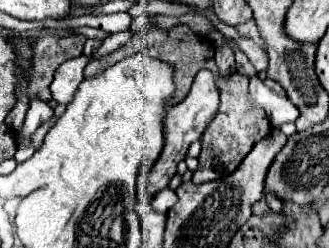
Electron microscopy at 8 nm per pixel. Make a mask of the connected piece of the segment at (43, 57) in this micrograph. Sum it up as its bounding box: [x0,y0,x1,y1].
[25,35,87,102]

